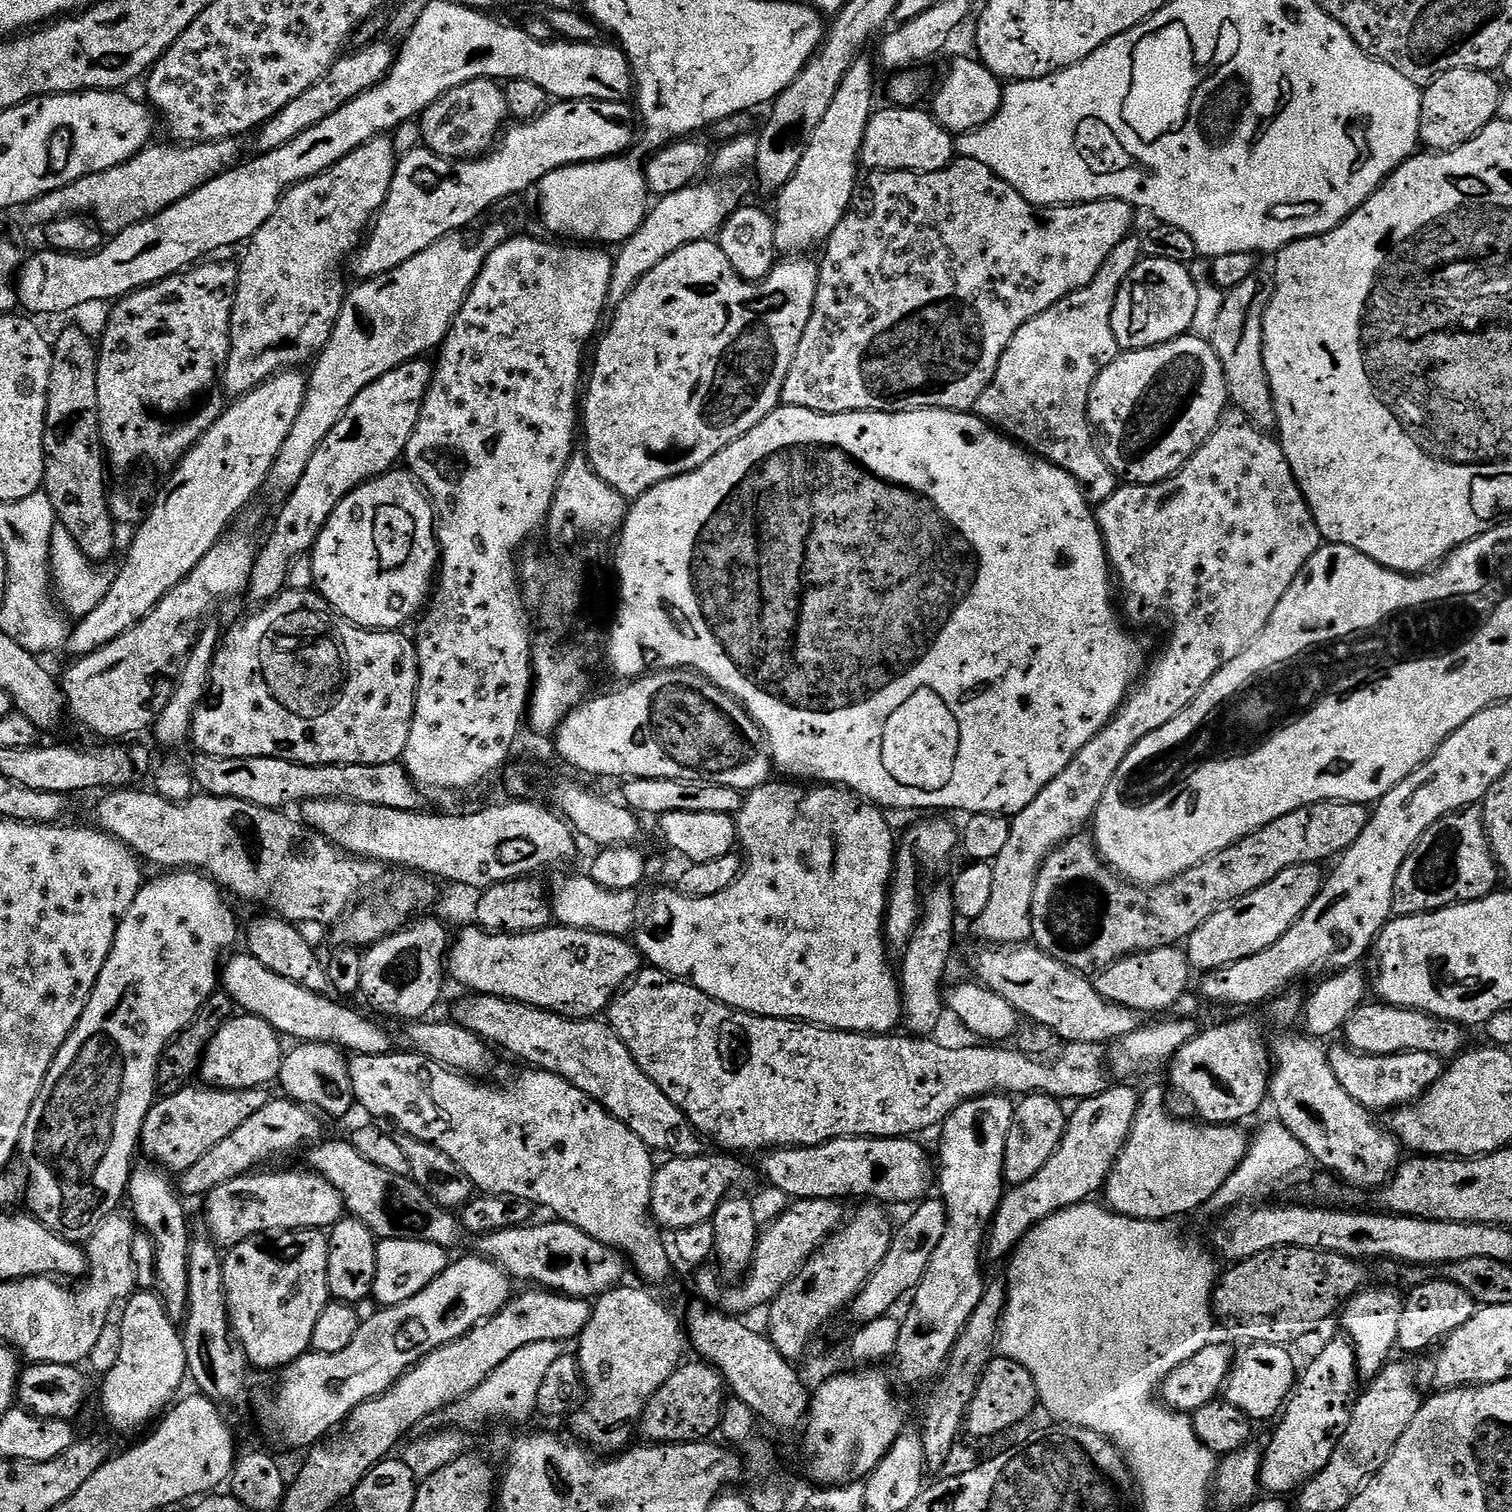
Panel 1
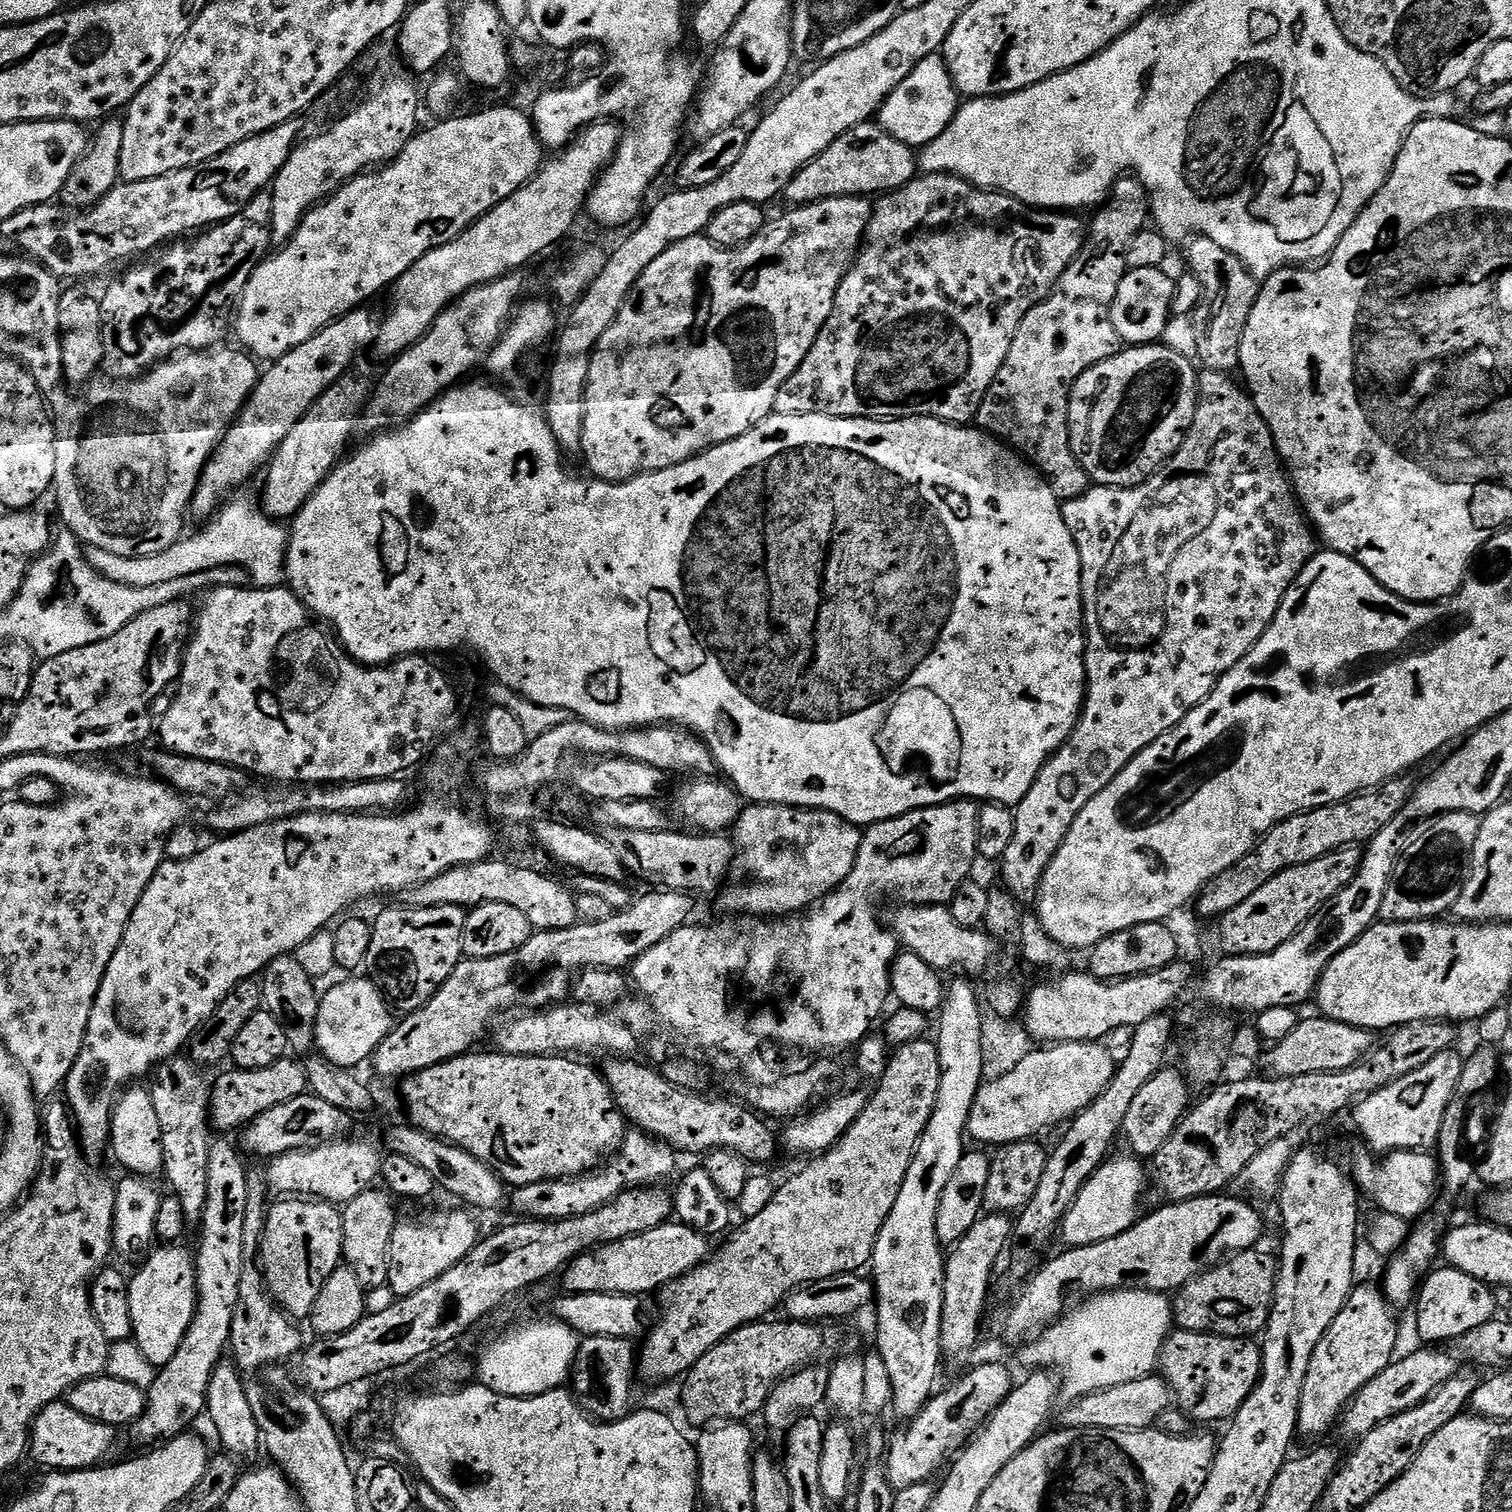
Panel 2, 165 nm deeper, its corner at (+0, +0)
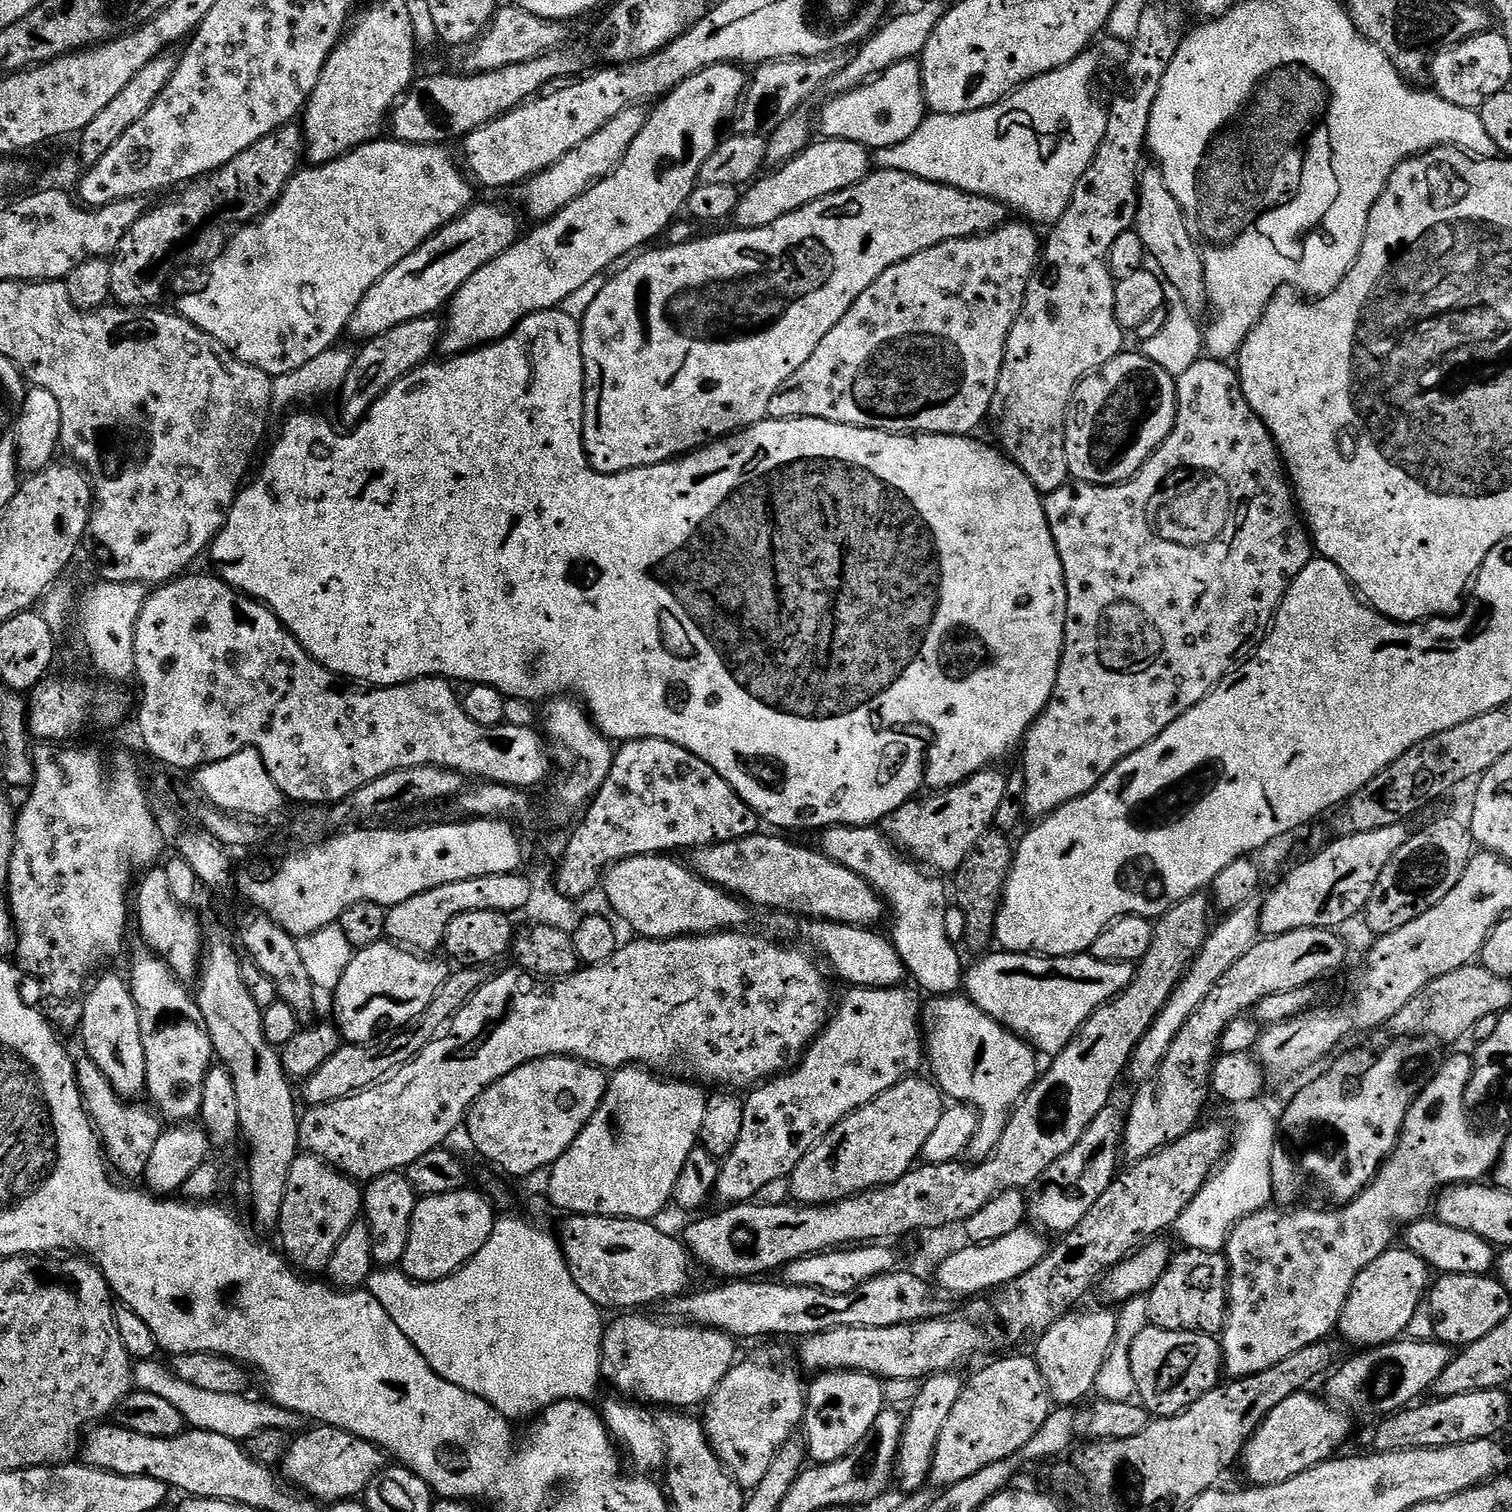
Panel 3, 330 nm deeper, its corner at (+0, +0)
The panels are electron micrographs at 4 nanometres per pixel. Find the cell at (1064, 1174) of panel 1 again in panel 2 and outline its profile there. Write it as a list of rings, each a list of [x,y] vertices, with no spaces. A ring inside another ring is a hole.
[[[987,1213],[953,1245],[945,1259],[943,1280],[941,1351],[948,1357],[966,1355],[976,1344],[986,1308],[990,1280],[996,1260],[1014,1232],[1013,1221],[1005,1213]]]

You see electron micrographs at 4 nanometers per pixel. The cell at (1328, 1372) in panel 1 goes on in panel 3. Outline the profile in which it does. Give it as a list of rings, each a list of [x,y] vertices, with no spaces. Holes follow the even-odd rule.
[[[1393,1246],[1378,1258],[1374,1258],[1374,1262],[1370,1262],[1370,1266],[1366,1266],[1366,1270],[1362,1270],[1358,1278],[1354,1278],[1354,1286],[1346,1298],[1346,1306],[1342,1310],[1338,1325],[1343,1343],[1348,1346],[1353,1344],[1353,1349],[1356,1350],[1367,1350],[1401,1339],[1407,1333],[1410,1318],[1414,1318],[1414,1314],[1425,1303],[1430,1291],[1428,1275],[1430,1275],[1430,1269],[1426,1261],[1403,1246]]]

